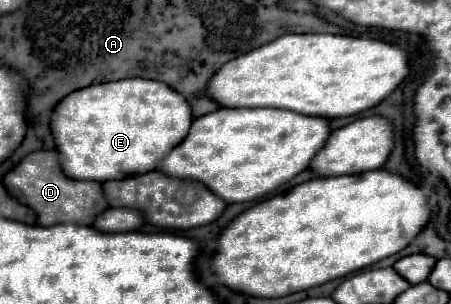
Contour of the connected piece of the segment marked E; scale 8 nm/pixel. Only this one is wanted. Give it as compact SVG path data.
M131 78L131 80L117 80L117 82L95 84L83 90L75 90L57 104L55 114L51 118L51 130L55 134L55 146L61 156L63 172L69 178L79 176L77 180L109 182L157 170L159 162L175 146L179 146L179 142L183 142L187 130L191 128L191 122L193 116L189 102L179 92L171 90L171 86L159 80Z

